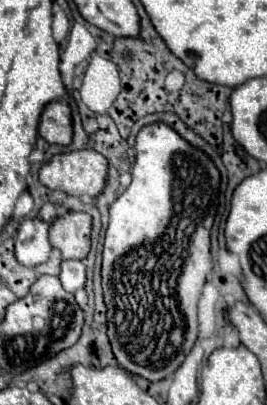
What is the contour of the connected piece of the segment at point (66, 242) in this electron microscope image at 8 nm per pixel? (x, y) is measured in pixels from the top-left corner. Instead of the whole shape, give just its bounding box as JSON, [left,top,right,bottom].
[51,212,91,260]

